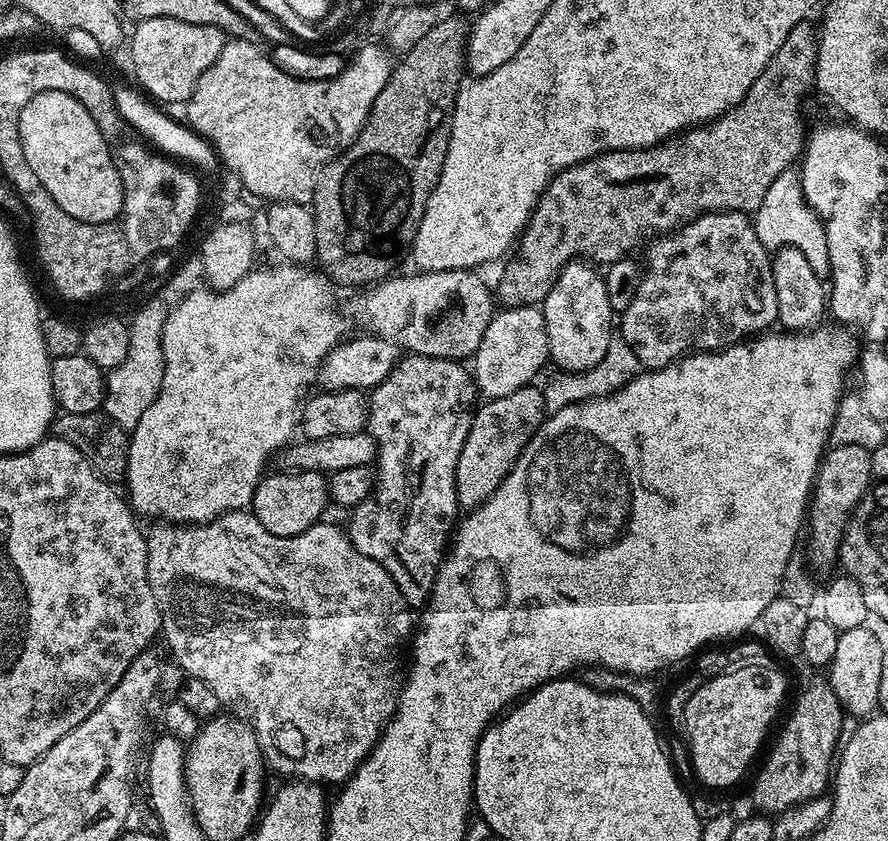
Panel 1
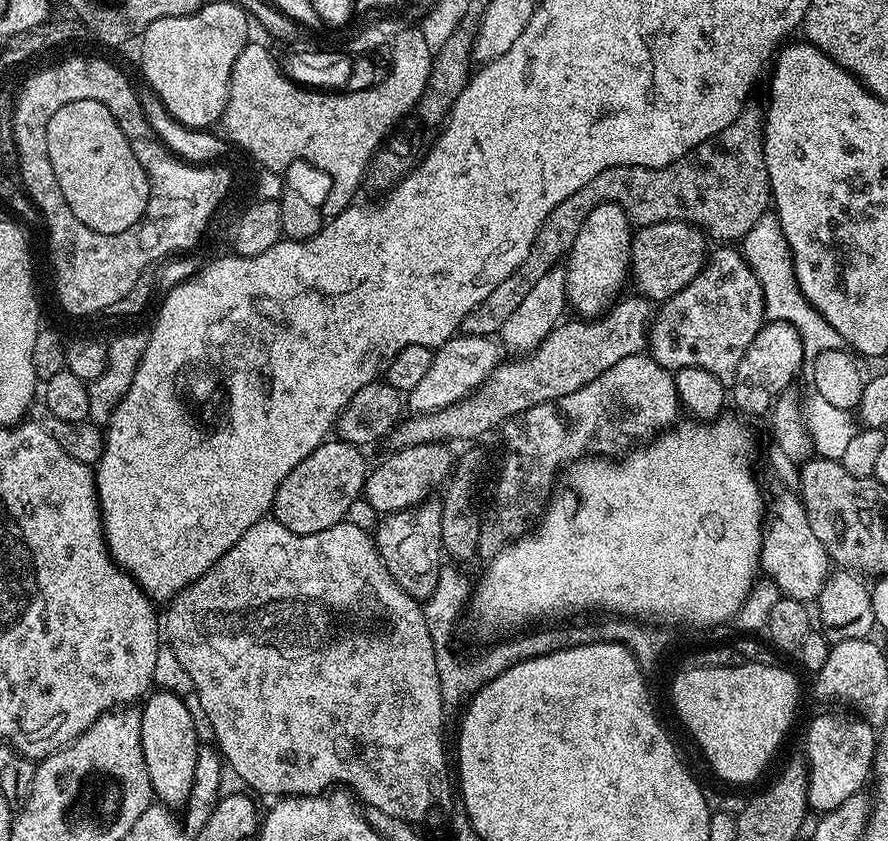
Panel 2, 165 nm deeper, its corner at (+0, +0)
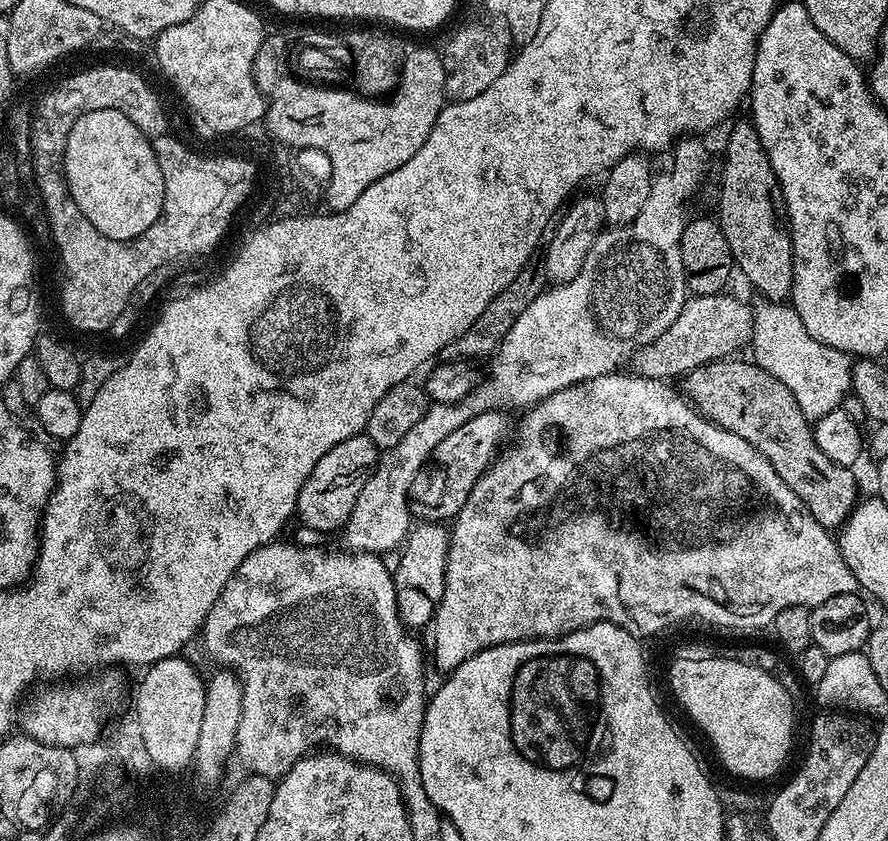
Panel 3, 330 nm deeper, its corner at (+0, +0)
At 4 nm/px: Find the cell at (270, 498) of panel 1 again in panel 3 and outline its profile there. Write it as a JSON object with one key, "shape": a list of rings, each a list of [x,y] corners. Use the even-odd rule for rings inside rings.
{"shape":[[[367,434],[351,436],[346,442],[338,442],[322,458],[318,458],[318,466],[310,470],[310,478],[302,486],[298,494],[295,515],[312,532],[339,533],[347,524],[354,510],[354,502],[358,502],[358,493],[366,486],[366,478],[376,469],[376,462],[382,455],[381,449]]]}

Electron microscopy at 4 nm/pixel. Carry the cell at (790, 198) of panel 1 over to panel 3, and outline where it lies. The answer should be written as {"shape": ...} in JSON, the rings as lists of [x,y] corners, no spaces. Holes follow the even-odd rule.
{"shape":[[[765,300],[759,303],[753,307],[754,330],[750,345],[753,363],[773,374],[790,390],[807,420],[820,420],[839,407],[843,403],[842,396],[851,389],[853,359],[846,352],[810,338],[791,305]]]}

